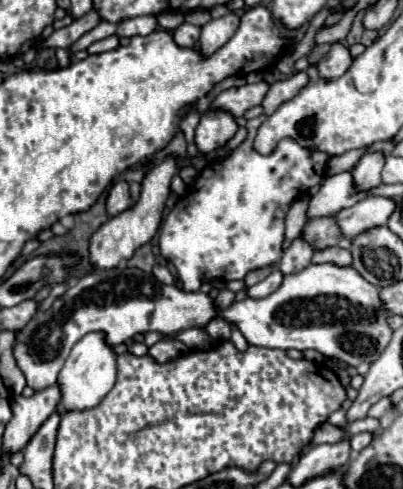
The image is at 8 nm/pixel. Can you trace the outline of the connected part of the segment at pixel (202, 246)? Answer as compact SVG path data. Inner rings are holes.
M264 114L248 120L248 138L228 158L208 164L162 224L160 254L174 264L184 292L198 292L204 276L228 282L242 280L258 268L278 266L284 254L284 216L290 204L324 180L318 166L326 166L328 154L302 148L294 140L280 142L270 156L258 154L252 142L262 118Z

